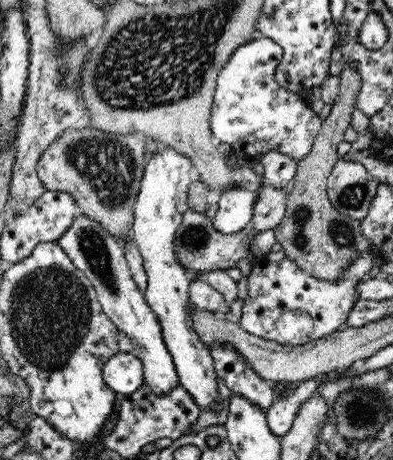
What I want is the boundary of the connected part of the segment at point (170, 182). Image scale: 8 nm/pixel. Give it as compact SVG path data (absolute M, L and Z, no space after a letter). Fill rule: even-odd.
M161 144L154 154L147 154L140 190L133 206L131 239L138 246L147 276L145 299L159 318L162 336L166 349L172 355L179 383L201 410L219 414L223 411L223 405L217 384L218 375L214 370L214 359L209 347L201 342L191 320L193 303L189 297L189 283L192 278L175 255L175 235L184 213L190 210L187 191L189 185L198 178L193 162L169 146Z

